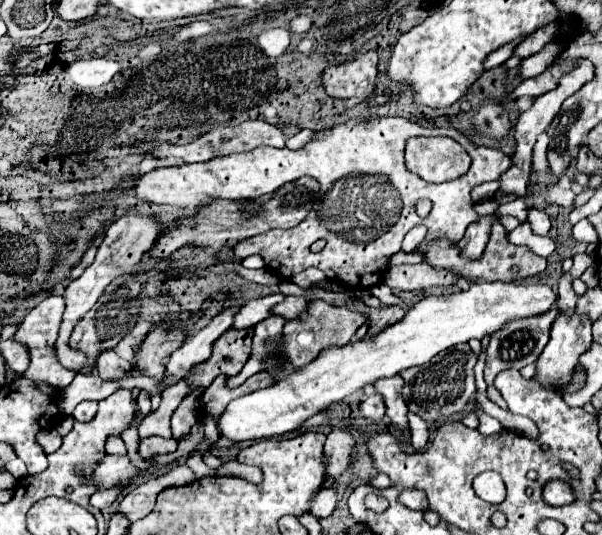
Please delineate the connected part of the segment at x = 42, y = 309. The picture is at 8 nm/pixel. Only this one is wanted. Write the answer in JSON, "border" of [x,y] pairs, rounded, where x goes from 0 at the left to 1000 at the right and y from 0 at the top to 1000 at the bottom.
{"border":[[[83,548],[76,551],[60,574],[53,574],[40,600],[33,604],[33,615],[27,619],[27,634],[40,637],[47,649],[50,649],[50,686],[43,690],[40,705],[60,705],[60,708],[76,708],[80,716],[86,716],[90,723],[103,727],[110,723],[120,705],[123,705],[123,693],[120,690],[110,690],[103,686],[93,667],[90,667],[90,641],[93,641],[93,630],[96,630],[96,611],[100,611],[100,600],[103,600],[103,581],[106,581],[106,555],[103,548]]]}

